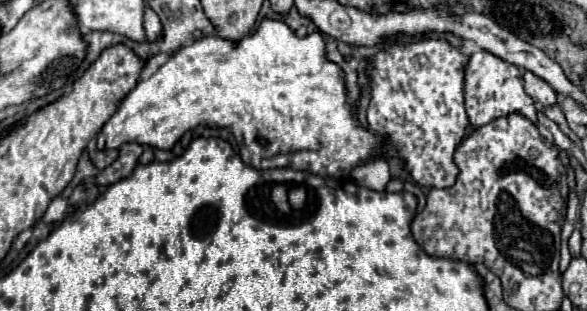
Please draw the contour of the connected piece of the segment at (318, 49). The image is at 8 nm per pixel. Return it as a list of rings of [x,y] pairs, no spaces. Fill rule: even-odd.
[[[262,18],[258,30],[244,36],[240,42],[220,36],[204,36],[190,46],[182,46],[182,50],[172,54],[156,74],[138,82],[136,88],[122,100],[114,116],[98,134],[98,148],[112,150],[126,142],[138,142],[170,150],[184,132],[196,126],[226,126],[238,140],[242,160],[256,170],[294,168],[320,174],[324,178],[334,172],[334,178],[340,180],[350,176],[356,166],[388,156],[386,138],[360,124],[356,116],[358,110],[348,104],[346,92],[344,70],[336,62],[328,60],[322,32],[312,32],[300,38],[284,20]]]

